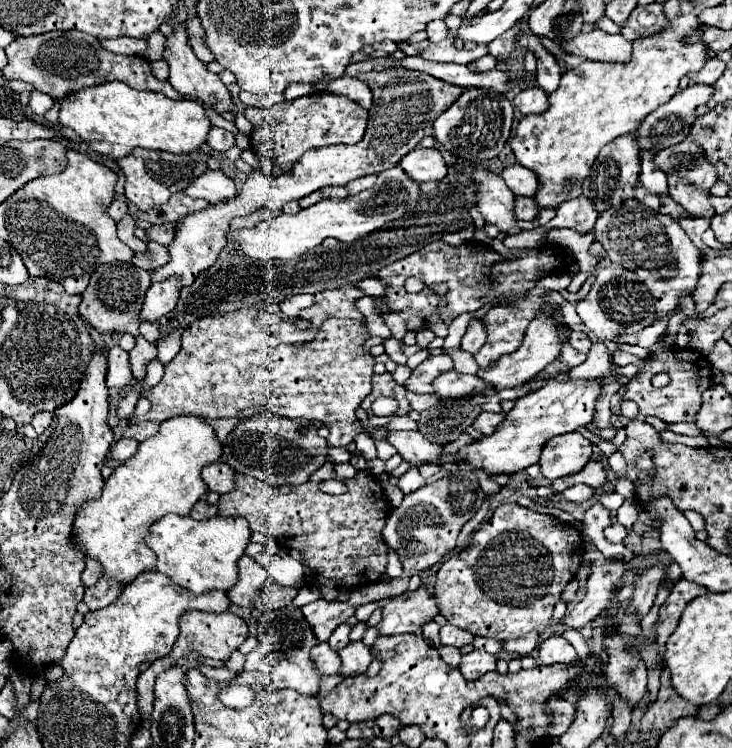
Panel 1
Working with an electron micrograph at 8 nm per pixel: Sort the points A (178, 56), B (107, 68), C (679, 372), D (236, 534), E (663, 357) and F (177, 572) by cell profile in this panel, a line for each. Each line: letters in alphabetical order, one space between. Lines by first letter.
A
B
C E
D F

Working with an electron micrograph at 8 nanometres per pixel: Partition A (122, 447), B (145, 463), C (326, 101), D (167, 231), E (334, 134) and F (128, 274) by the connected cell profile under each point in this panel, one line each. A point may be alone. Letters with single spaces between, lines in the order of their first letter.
A
B
C E
D
F

